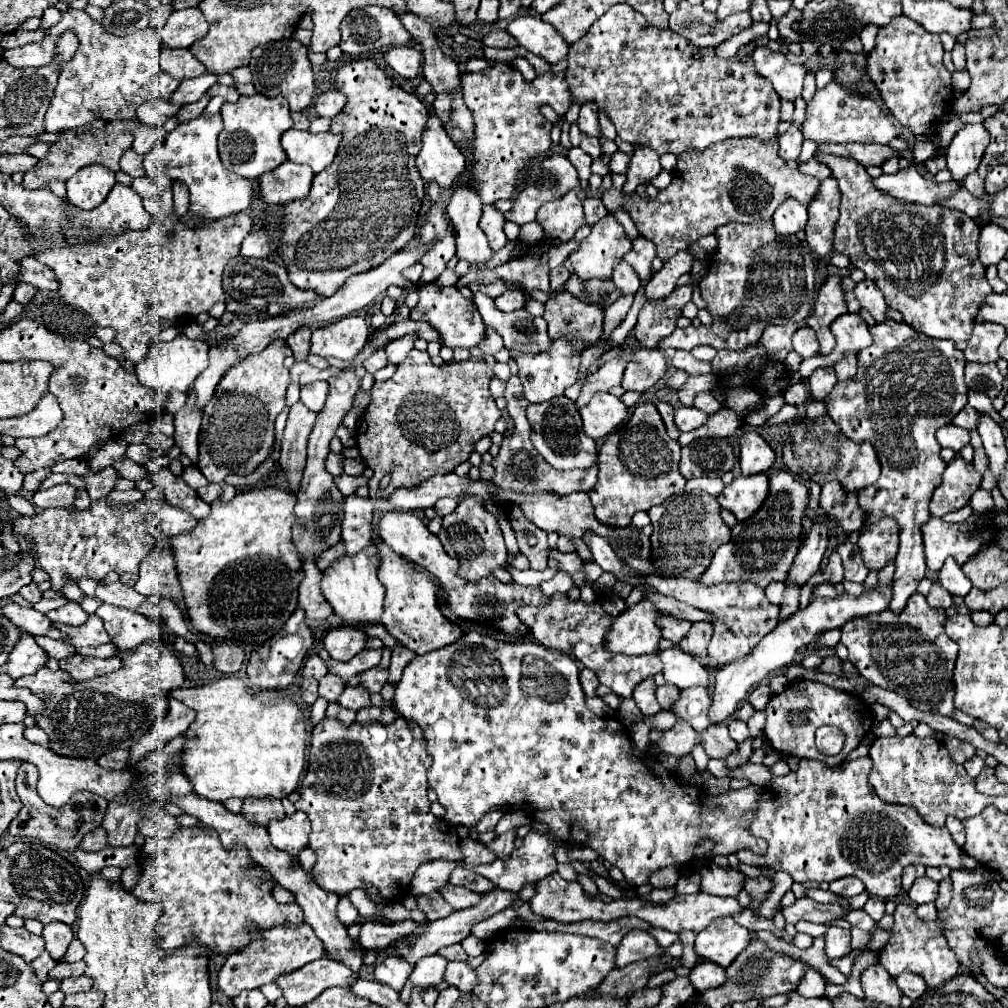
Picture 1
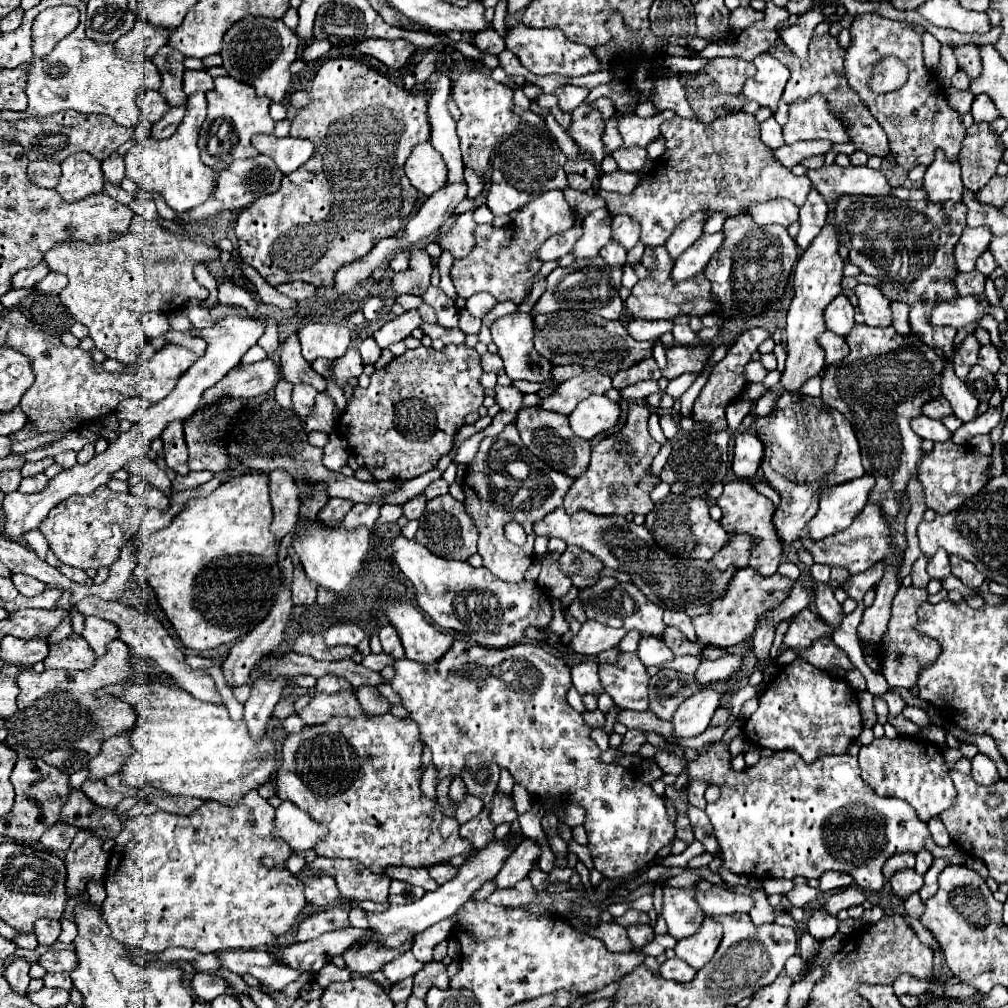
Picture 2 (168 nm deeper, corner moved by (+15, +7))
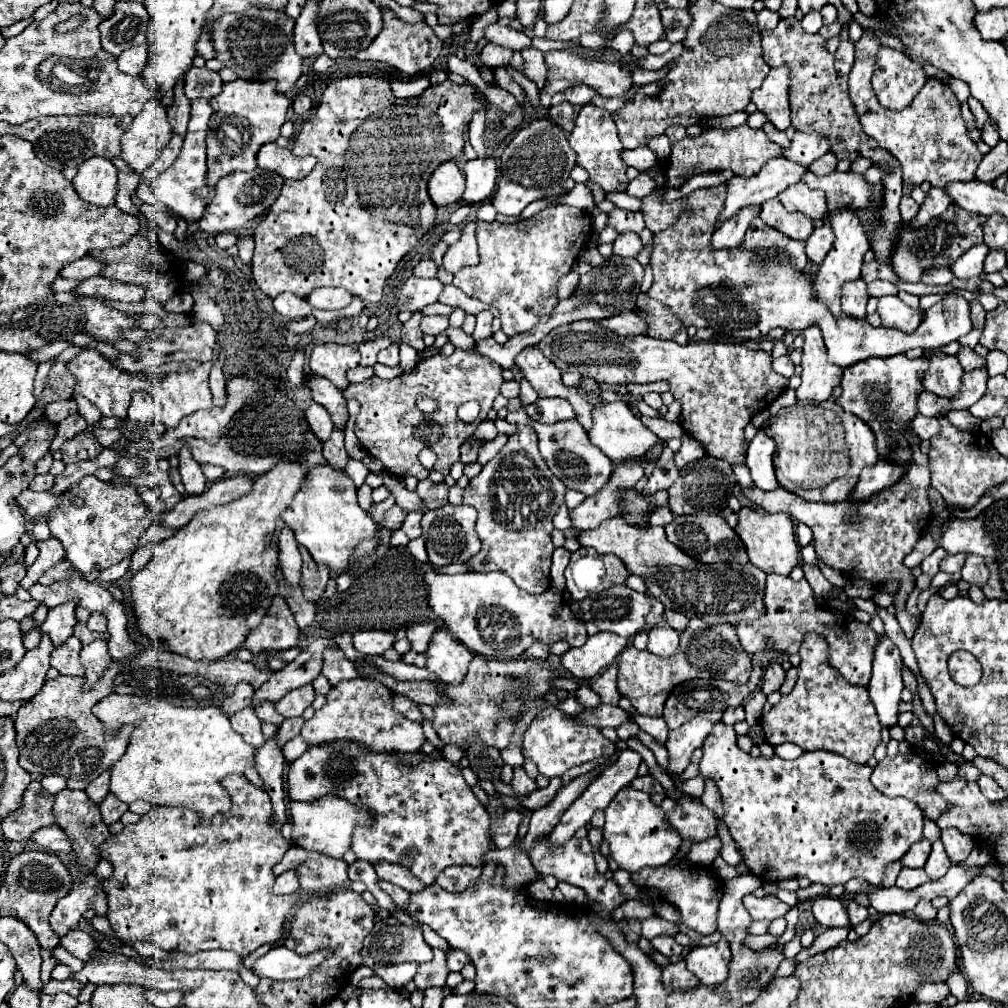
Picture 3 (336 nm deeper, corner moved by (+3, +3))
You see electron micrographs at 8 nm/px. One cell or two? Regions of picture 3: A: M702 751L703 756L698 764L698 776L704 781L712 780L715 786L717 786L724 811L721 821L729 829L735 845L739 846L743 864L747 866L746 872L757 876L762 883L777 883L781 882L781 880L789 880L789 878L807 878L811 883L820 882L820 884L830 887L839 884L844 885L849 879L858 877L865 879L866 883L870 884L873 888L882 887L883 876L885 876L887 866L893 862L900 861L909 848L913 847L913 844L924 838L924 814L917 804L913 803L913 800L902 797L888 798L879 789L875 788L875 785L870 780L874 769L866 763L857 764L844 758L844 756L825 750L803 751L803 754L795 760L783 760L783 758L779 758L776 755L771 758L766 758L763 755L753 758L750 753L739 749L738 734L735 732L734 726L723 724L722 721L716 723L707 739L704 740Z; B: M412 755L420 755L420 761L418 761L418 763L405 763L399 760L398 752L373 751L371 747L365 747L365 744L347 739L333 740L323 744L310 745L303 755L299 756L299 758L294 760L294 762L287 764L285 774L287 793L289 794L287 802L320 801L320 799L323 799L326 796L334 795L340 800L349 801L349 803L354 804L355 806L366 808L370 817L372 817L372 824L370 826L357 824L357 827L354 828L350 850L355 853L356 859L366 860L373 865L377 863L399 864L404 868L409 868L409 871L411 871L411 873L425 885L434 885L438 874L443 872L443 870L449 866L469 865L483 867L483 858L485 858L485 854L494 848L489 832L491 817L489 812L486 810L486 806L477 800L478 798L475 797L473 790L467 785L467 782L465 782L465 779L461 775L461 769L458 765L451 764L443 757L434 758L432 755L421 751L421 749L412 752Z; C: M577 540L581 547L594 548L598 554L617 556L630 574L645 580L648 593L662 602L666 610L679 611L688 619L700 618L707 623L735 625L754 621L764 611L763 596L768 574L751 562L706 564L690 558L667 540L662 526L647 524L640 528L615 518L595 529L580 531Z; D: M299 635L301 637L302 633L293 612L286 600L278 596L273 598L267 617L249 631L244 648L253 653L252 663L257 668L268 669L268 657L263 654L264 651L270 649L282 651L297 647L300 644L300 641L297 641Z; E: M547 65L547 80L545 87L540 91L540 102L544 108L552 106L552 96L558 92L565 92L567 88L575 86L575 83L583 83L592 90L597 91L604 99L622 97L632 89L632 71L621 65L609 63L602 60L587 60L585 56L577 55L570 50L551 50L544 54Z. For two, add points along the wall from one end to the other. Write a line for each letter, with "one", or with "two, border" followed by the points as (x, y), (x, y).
A: one
B: one
C: one
D: one
E: one

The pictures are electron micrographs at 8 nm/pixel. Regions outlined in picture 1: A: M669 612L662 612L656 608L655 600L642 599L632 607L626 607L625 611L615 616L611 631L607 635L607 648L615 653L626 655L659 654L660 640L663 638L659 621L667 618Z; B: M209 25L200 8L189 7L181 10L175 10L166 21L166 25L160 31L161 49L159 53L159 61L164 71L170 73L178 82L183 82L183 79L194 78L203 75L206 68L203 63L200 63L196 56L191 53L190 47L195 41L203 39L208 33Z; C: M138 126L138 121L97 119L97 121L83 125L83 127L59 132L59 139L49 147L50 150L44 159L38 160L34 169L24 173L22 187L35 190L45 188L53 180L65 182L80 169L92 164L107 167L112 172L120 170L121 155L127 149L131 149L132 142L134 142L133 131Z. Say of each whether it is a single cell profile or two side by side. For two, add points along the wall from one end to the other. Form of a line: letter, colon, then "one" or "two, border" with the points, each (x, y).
A: one
B: two, border (161, 46), (175, 47), (189, 48)
C: one

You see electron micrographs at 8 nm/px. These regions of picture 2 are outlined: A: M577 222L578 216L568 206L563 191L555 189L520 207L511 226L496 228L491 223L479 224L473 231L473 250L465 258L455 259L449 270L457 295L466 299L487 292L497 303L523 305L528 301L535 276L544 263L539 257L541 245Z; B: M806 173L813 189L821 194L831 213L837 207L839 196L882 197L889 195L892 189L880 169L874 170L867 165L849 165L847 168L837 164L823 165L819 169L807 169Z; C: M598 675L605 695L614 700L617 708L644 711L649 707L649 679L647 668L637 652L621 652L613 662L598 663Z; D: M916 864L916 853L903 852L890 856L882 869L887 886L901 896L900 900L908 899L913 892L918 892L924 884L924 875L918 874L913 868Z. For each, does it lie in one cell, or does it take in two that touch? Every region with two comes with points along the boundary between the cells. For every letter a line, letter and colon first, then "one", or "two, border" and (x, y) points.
A: one
B: one
C: one
D: two, border (913, 869), (910, 867), (899, 869), (886, 883)

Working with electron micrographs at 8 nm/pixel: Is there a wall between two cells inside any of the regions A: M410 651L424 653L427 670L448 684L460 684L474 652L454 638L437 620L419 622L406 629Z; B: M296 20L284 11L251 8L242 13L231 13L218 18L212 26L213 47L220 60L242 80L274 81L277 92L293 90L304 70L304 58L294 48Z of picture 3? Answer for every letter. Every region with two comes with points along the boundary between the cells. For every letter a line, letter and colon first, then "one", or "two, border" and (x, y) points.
A: two, border (440, 625), (432, 634), (424, 653)
B: one

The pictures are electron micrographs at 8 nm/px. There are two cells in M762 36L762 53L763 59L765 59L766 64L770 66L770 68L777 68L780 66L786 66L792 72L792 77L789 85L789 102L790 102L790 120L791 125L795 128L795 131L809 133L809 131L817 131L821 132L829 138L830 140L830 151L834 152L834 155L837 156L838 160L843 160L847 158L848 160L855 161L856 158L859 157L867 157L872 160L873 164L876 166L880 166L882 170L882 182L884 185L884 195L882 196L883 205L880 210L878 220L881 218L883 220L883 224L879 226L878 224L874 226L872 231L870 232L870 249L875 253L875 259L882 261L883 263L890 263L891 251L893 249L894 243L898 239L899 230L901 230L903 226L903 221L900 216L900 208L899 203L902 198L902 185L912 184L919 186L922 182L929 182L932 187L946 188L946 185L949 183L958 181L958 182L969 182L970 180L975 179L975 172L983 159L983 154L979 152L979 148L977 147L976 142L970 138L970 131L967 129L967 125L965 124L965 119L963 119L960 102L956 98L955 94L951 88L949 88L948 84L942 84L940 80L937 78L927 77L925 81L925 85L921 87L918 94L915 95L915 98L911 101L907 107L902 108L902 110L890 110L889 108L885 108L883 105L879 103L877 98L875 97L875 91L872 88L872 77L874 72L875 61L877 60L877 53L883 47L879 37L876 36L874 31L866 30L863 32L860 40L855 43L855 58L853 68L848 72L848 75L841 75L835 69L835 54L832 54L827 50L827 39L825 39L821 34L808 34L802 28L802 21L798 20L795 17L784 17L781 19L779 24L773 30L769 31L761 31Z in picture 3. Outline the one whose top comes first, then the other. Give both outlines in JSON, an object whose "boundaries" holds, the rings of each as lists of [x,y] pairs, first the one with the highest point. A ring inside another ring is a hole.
{"boundaries":[[[[784,17],[773,30],[761,31],[762,36],[762,53],[763,59],[770,68],[786,66],[792,72],[789,85],[789,102],[790,102],[790,120],[795,131],[809,133],[809,131],[821,132],[830,140],[830,151],[834,152],[838,160],[847,158],[855,161],[859,157],[867,157],[872,160],[873,164],[880,166],[882,170],[882,182],[884,185],[884,195],[882,196],[883,205],[880,210],[878,220],[881,218],[883,224],[874,226],[870,232],[870,249],[875,253],[875,259],[883,263],[890,263],[891,251],[894,243],[898,239],[899,230],[903,226],[900,216],[899,203],[902,198],[902,185],[904,184],[901,171],[901,163],[898,163],[895,156],[890,155],[888,151],[884,151],[877,144],[876,140],[871,138],[864,132],[861,127],[860,118],[852,103],[848,90],[848,75],[841,75],[835,69],[835,54],[827,50],[827,39],[821,34],[808,34],[802,28],[802,21],[795,17]]],[[[865,29],[860,40],[855,43],[854,65],[848,72],[849,94],[857,109],[864,132],[876,140],[884,151],[888,151],[890,155],[897,158],[898,163],[901,163],[903,182],[906,184],[919,186],[922,182],[929,182],[932,187],[946,188],[946,185],[955,181],[969,182],[975,179],[975,172],[984,155],[979,152],[976,142],[970,138],[970,131],[963,119],[960,102],[948,84],[942,84],[933,76],[927,77],[925,85],[921,87],[911,103],[902,110],[890,110],[879,103],[872,88],[872,77],[877,53],[882,47],[883,44],[874,31]]]]}

